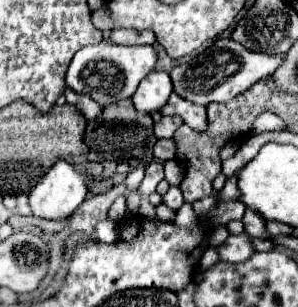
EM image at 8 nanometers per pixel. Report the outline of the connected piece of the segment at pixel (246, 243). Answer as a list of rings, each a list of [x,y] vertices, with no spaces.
[[[247,233],[229,235],[227,241],[223,245],[219,245],[217,249],[219,249],[219,259],[225,263],[241,263],[241,261],[249,259],[255,251]]]

